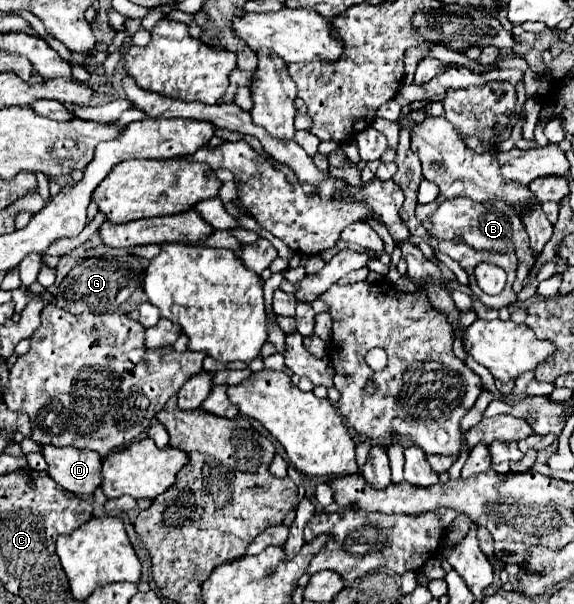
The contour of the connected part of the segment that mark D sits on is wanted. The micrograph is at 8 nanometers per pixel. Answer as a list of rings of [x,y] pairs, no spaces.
[[[43,446],[51,478],[75,496],[93,494],[101,486],[101,456],[91,450]]]

